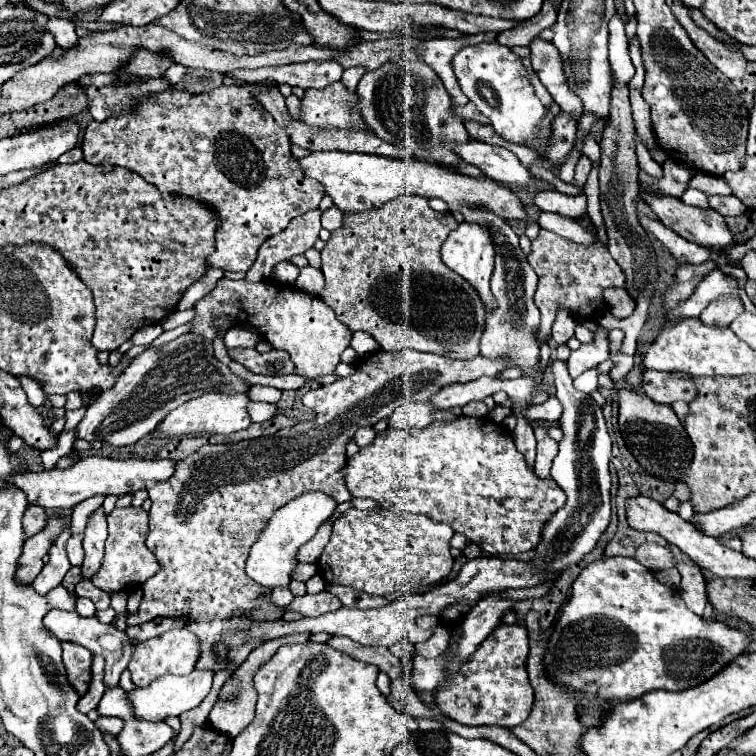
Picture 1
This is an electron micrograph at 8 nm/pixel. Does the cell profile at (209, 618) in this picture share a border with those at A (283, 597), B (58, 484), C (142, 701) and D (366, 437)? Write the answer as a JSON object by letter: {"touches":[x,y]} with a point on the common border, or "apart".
{"A":{"touches":[272,603]},"B":{"touches":[169,476]},"C":{"touches":[206,668]},"D":{"touches":[362,426]}}

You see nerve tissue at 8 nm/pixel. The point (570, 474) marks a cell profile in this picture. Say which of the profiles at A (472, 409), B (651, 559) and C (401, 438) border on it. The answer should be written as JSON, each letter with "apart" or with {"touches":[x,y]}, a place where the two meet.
{"A":"apart","B":"apart","C":{"touches":[557,512]}}

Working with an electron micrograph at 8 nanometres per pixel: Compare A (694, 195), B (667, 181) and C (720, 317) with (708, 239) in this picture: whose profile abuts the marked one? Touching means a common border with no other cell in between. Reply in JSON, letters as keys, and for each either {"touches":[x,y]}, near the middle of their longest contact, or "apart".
{"A":{"touches":[693,205]},"B":{"touches":[660,194]},"C":"apart"}

